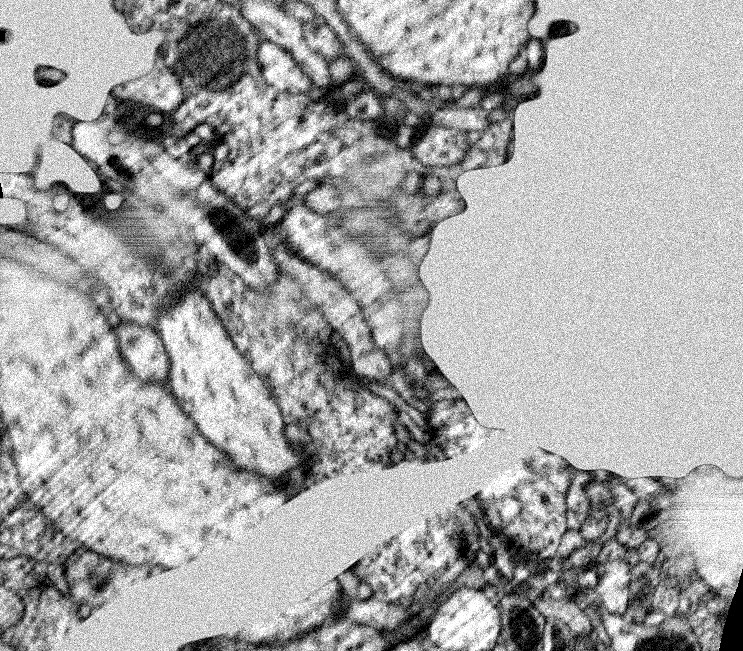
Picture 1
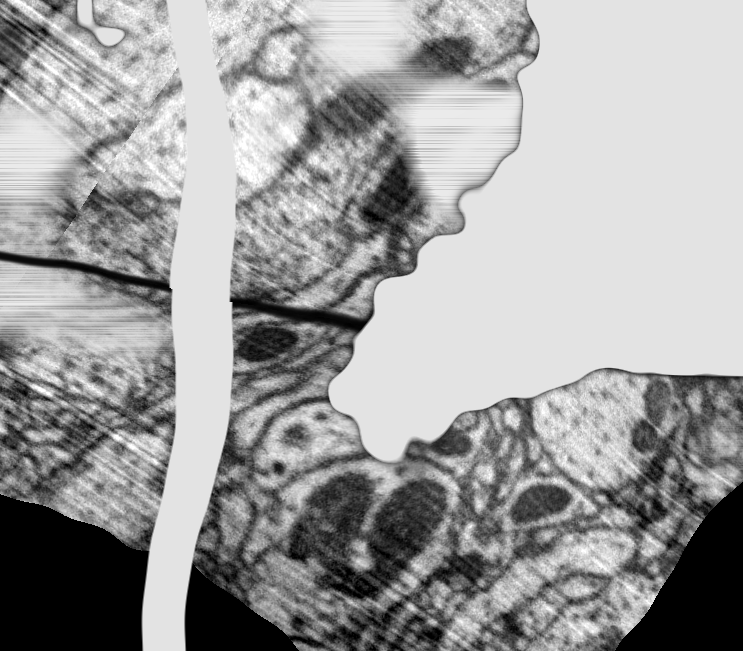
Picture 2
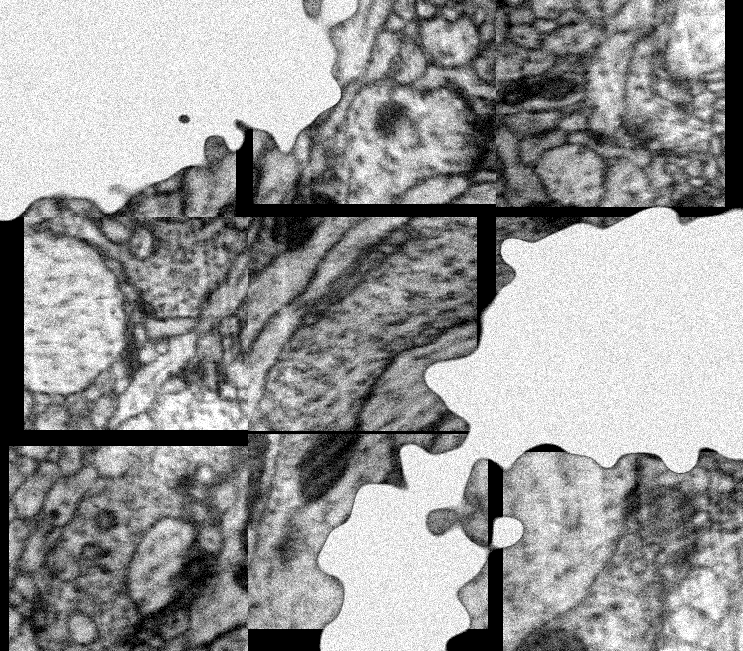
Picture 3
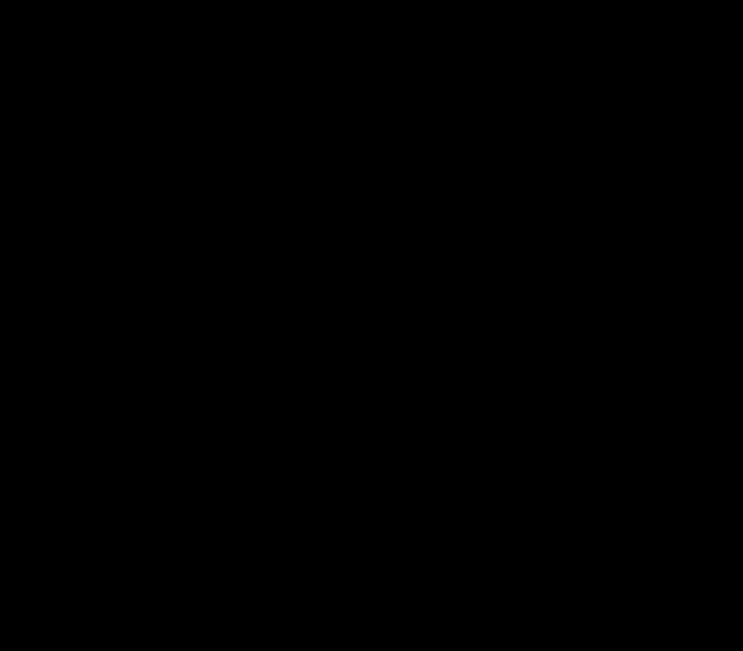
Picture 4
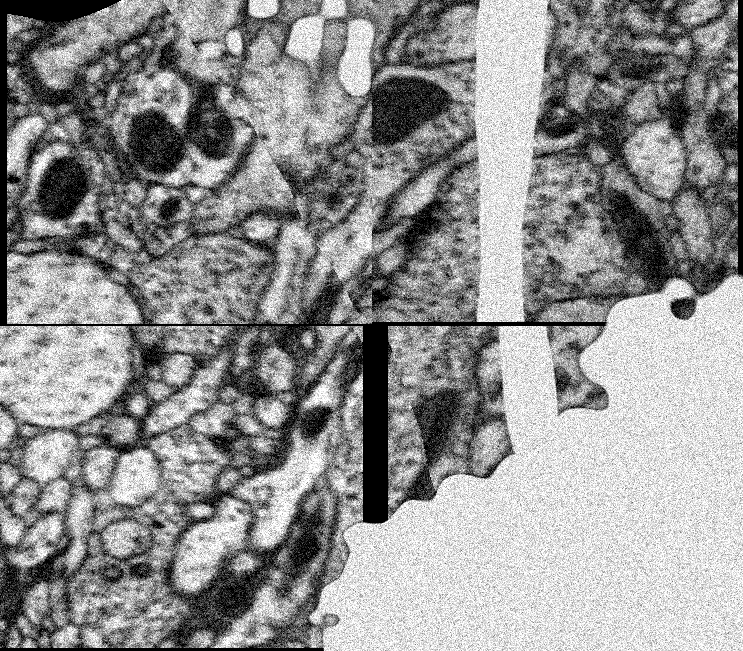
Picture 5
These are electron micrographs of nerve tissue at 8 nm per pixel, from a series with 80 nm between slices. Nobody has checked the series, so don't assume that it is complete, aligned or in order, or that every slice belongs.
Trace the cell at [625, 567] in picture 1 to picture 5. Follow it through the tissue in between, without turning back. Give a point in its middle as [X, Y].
[463, 30]

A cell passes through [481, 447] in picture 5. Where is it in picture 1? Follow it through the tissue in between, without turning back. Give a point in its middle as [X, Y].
[144, 353]

